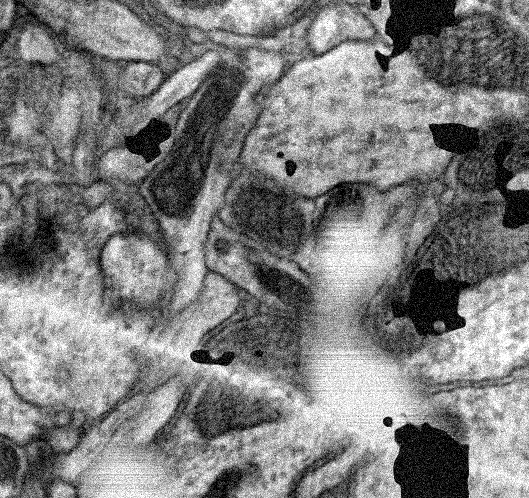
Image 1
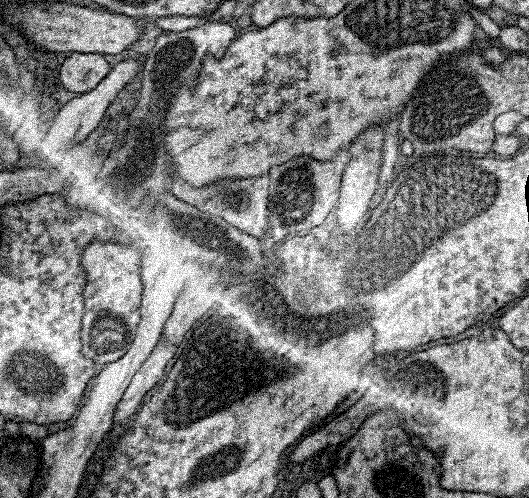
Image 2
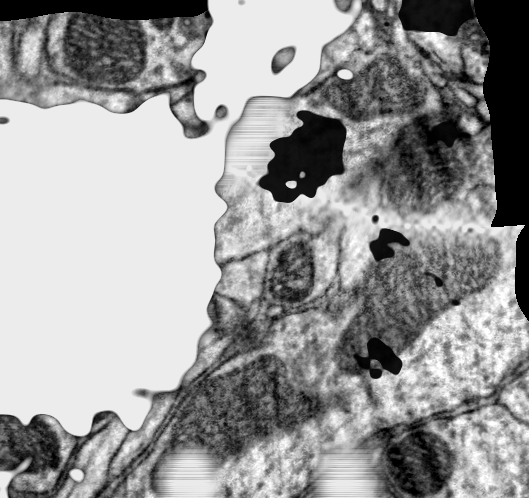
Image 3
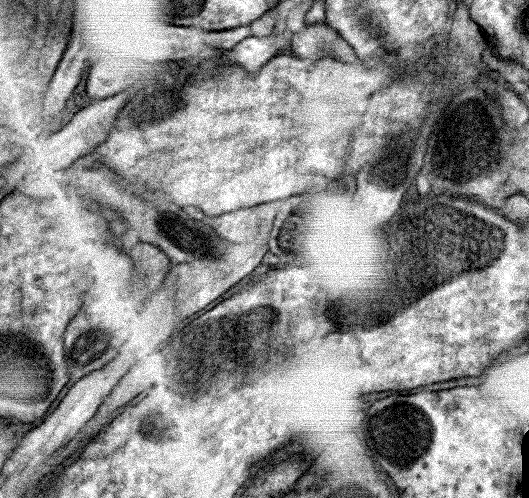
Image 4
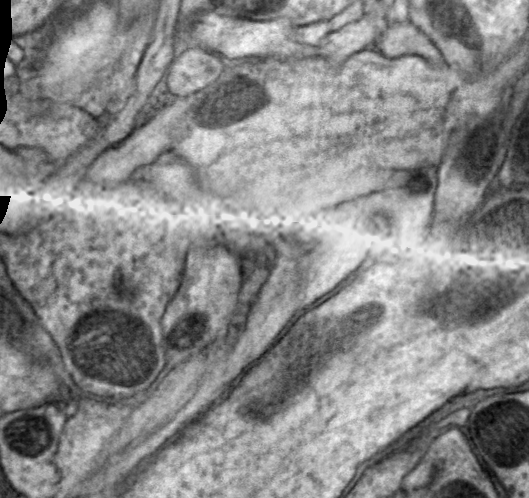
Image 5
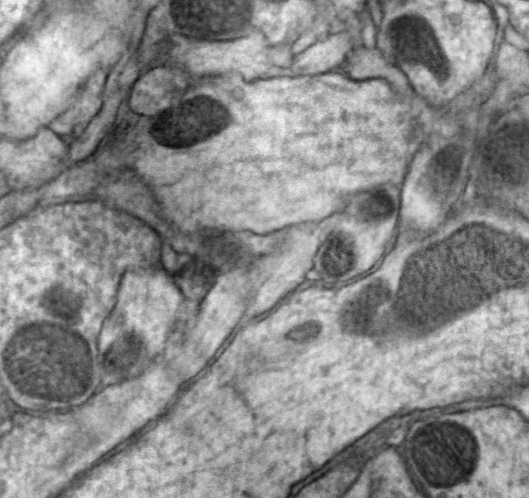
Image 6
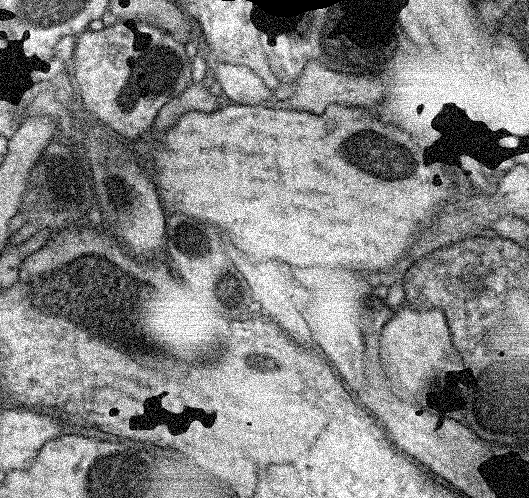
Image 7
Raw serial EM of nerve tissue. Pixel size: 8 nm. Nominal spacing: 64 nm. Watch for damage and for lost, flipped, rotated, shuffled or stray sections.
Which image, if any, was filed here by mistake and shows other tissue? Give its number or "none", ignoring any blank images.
none

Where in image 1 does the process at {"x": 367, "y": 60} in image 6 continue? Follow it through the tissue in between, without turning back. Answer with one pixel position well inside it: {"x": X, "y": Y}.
{"x": 335, "y": 24}

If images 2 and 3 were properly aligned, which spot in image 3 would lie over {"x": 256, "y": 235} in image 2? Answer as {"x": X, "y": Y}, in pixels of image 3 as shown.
{"x": 256, "y": 310}

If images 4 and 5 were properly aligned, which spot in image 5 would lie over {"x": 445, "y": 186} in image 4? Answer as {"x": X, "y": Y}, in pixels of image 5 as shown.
{"x": 527, "y": 182}

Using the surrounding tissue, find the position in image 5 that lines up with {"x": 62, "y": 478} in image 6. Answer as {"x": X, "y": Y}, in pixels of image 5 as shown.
{"x": 126, "y": 462}

